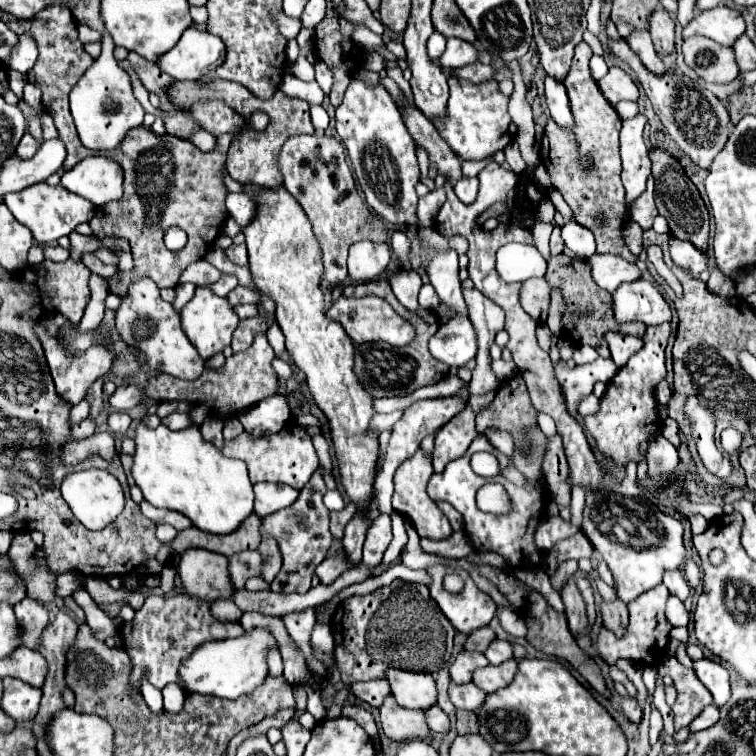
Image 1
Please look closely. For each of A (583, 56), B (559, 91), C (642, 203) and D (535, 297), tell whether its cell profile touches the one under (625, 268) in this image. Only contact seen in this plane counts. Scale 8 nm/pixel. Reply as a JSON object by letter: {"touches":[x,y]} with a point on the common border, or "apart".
{"A":{"touches":[616,255]},"B":"apart","C":"apart","D":"apart"}

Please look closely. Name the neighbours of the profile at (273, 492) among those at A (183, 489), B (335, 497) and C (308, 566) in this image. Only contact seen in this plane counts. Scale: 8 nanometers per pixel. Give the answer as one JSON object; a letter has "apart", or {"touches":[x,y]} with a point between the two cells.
{"A":{"touches":[254,498]},"B":"apart","C":{"touches":[283,508]}}

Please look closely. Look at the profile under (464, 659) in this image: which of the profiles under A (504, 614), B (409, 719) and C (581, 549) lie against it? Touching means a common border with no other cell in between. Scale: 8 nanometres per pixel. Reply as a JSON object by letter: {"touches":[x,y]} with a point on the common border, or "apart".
{"A":"apart","B":"apart","C":"apart"}

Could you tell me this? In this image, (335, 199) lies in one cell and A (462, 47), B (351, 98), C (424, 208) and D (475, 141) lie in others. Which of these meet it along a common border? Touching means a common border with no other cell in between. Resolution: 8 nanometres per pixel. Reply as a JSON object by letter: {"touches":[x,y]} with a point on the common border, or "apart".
{"A":"apart","B":{"touches":[374,212]},"C":"apart","D":"apart"}

